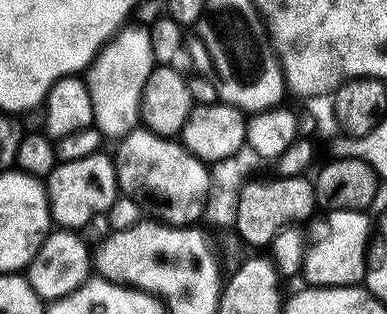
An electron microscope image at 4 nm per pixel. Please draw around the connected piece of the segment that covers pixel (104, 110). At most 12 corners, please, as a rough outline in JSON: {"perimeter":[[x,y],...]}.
{"perimeter":[[119,28],[84,73],[93,127],[139,127],[149,31]]}

